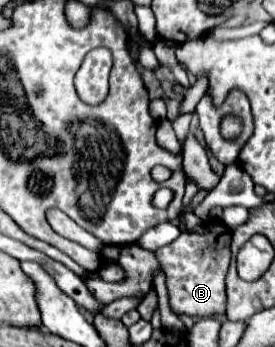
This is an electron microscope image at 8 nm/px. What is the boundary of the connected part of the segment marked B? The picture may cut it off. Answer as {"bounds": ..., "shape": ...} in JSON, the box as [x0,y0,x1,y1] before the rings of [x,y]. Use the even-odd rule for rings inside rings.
{"bounds":[156,220,232,318],"shape":[[[220,220],[206,222],[206,232],[182,232],[174,242],[156,250],[162,272],[166,274],[168,302],[174,314],[196,318],[226,314],[226,274],[230,268],[232,232]]]}

